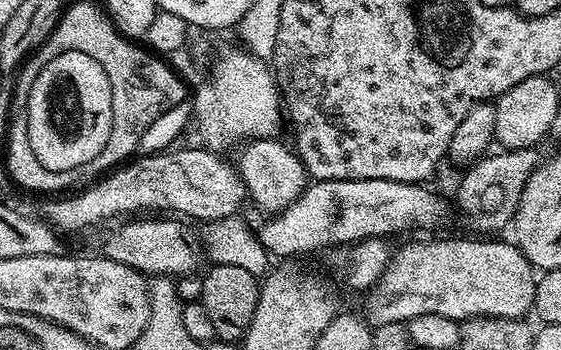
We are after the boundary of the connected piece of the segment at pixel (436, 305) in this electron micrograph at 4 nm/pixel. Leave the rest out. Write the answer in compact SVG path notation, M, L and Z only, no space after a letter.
M469 236L473 238L449 238L446 242L409 242L406 246L401 246L392 251L387 268L379 276L376 283L370 286L365 298L365 310L363 309L363 317L370 327L379 324L391 324L392 322L408 323L415 316L427 316L434 314L435 316L447 316L458 320L468 320L470 318L519 318L524 319L525 313L528 315L533 308L535 300L535 292L537 291L538 275L535 268L523 256L523 252L512 241L506 242L489 242L493 240L482 240L477 236Z

